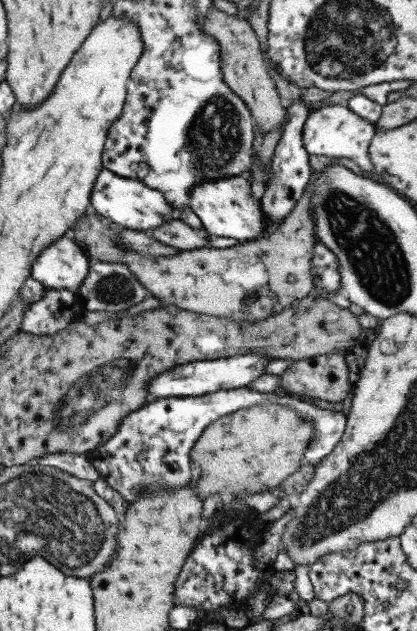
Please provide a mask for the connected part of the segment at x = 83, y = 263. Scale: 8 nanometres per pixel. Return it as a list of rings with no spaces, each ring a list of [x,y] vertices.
[[[62,236],[33,261],[31,278],[46,288],[76,291],[89,276],[90,260],[81,245]]]

